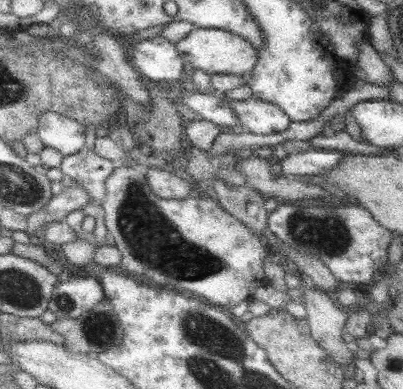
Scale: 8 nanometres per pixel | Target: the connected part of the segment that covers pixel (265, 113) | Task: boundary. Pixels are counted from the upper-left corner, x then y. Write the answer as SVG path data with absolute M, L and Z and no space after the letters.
M256 96L248 100L227 102L239 113L239 120L246 131L256 134L285 133L294 122L281 106Z

